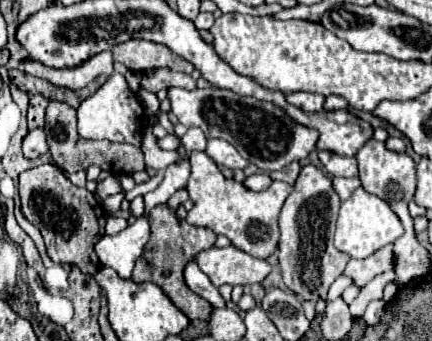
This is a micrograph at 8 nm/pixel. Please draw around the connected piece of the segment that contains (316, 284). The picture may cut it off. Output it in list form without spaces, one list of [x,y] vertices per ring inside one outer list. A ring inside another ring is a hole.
[[[305,165],[279,215],[279,269],[285,285],[305,301],[325,301],[331,283],[345,271],[347,261],[351,259],[333,245],[339,205],[341,201],[331,187],[331,177],[327,177],[315,165]]]

